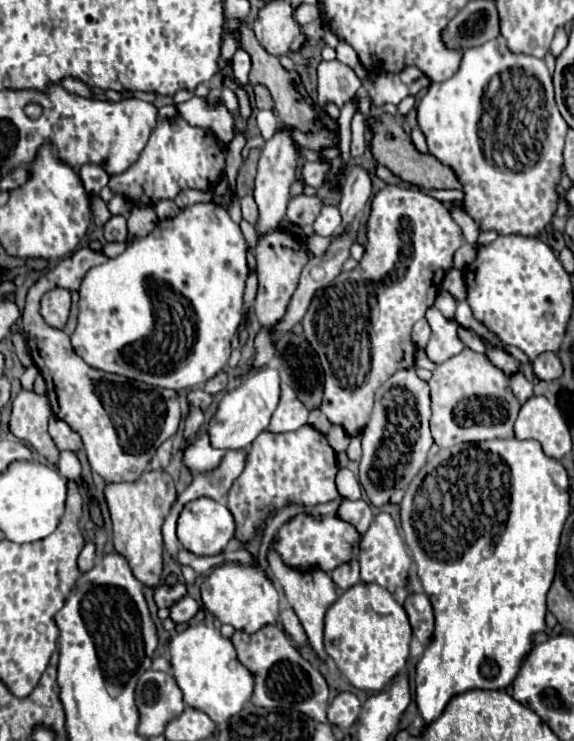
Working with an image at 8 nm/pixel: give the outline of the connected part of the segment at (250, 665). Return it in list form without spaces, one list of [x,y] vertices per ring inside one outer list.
[[[277,625],[263,627],[261,631],[249,635],[243,631],[235,631],[231,637],[239,661],[253,673],[255,691],[253,691],[253,705],[257,707],[285,707],[297,709],[317,723],[327,723],[327,701],[329,689],[323,675],[313,669],[313,665],[301,657],[301,653],[291,645],[287,633]]]

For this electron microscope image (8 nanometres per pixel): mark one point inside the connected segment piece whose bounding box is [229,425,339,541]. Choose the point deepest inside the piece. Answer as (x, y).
(299, 466)

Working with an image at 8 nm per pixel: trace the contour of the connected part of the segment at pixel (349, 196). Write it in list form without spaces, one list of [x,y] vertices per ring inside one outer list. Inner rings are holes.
[[[353,165],[349,169],[345,187],[343,187],[343,203],[341,203],[341,213],[343,213],[343,227],[349,227],[357,215],[357,211],[373,197],[371,191],[371,175],[365,167]]]

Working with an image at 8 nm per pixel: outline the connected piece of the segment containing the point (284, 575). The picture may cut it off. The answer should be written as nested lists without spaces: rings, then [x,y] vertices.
[[[269,549],[269,553],[267,553],[267,561],[271,565],[273,579],[277,579],[277,583],[283,587],[287,601],[297,611],[297,617],[307,633],[307,645],[313,649],[313,653],[319,657],[319,661],[327,661],[329,657],[327,657],[325,647],[323,647],[323,625],[325,625],[327,609],[337,601],[335,583],[331,581],[329,575],[321,575],[321,571],[309,571],[309,575],[297,575],[297,571],[289,571],[289,567],[285,567],[281,563],[281,557],[273,549]]]

